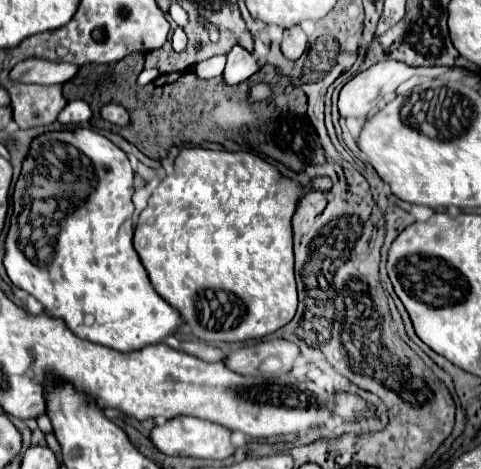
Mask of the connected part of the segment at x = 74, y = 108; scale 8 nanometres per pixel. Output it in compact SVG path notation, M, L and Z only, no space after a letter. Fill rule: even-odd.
M72 100L64 106L58 120L60 124L78 124L78 122L88 122L90 116L92 116L92 110L84 100Z

